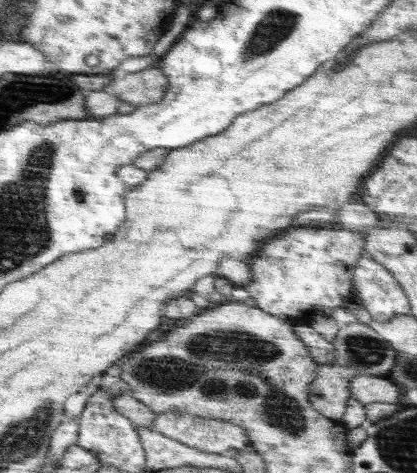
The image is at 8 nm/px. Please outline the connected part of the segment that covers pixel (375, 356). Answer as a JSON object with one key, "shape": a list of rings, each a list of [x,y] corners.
{"shape":[[[358,321],[341,325],[333,345],[335,347],[335,360],[333,360],[333,363],[321,364],[317,367],[316,377],[312,381],[312,385],[309,386],[308,396],[312,406],[321,415],[328,416],[329,419],[339,422],[346,410],[352,377],[359,373],[387,376],[391,368],[393,368],[397,351],[374,329]]]}

